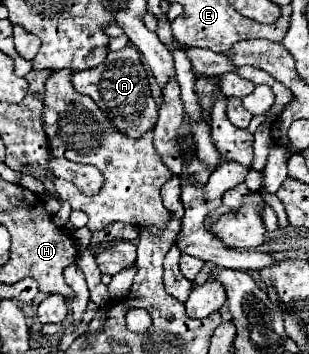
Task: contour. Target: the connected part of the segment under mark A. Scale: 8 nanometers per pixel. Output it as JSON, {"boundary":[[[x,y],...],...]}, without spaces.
{"boundary":[[[129,45],[121,51],[107,53],[107,59],[101,65],[97,65],[95,69],[89,69],[89,71],[73,73],[71,81],[79,93],[89,95],[97,103],[97,107],[107,115],[107,119],[111,121],[115,131],[119,131],[131,139],[139,139],[155,127],[159,109],[151,97],[147,73],[143,69],[143,63],[141,63],[135,47]]]}

